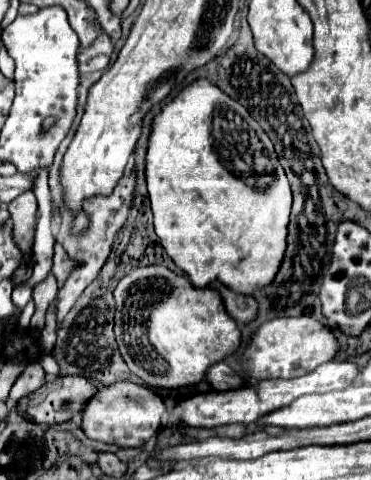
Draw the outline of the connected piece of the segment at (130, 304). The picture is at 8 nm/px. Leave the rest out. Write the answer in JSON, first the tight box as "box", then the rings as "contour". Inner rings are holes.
{"box":[115,265,241,389],"contour":[[[161,265],[141,267],[127,273],[115,289],[115,339],[123,361],[145,385],[155,389],[183,389],[195,387],[205,381],[207,369],[229,355],[233,355],[241,345],[241,331],[237,323],[227,315],[225,305],[217,289],[195,289],[185,275],[177,275]]]}

